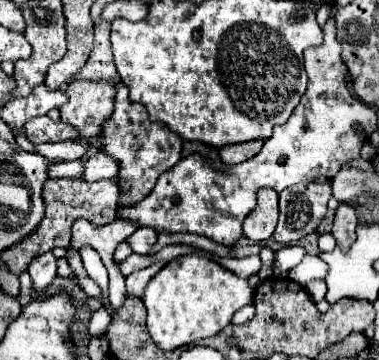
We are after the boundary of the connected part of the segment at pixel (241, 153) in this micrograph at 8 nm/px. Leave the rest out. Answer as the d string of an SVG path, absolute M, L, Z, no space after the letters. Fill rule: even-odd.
M254 140L254 142L242 142L238 146L224 146L220 150L220 158L226 164L240 164L252 156L256 156L262 148L264 140Z

